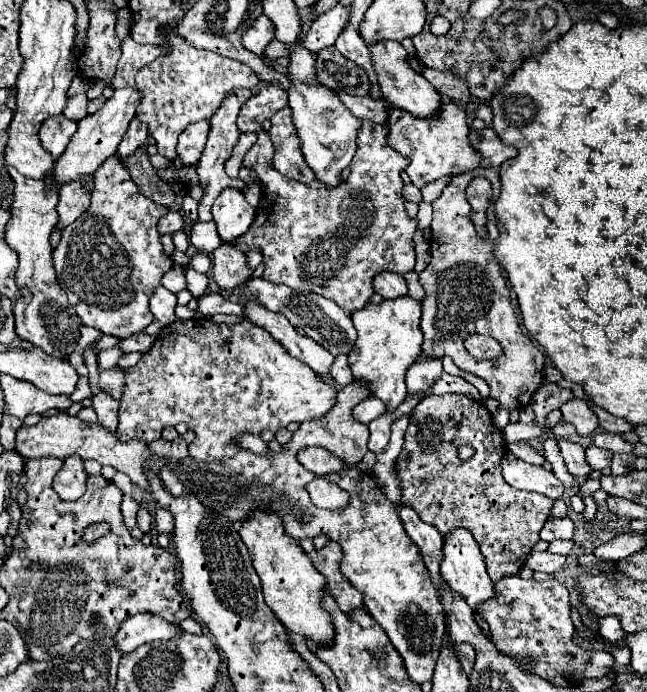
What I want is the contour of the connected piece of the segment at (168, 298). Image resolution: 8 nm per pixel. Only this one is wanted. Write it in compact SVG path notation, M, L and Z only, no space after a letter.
M158 287L154 291L154 295L150 297L150 311L162 323L162 327L166 327L168 323L176 321L174 307L176 307L176 295L170 293L164 287Z

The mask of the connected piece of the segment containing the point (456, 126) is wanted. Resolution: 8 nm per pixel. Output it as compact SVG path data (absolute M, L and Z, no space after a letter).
M442 103L442 109L434 119L416 119L406 111L392 107L388 111L388 129L390 129L388 143L410 159L406 173L418 189L440 177L460 175L480 165L482 155L474 151L468 139L470 129L468 129L466 113L454 103Z

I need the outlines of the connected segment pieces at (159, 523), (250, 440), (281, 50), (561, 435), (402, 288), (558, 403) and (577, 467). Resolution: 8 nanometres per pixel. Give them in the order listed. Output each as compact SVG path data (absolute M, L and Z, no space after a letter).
M158 509L156 511L156 527L158 527L158 533L172 533L172 527L174 527L174 519L172 519L172 513L170 511L164 511L164 509Z
M240 435L238 443L242 445L242 449L250 449L250 451L254 451L254 453L264 453L264 451L268 451L266 443L264 443L258 435Z
M274 39L274 41L270 41L270 45L266 47L264 55L270 57L270 61L276 61L278 57L288 57L288 47L286 47L284 43L280 43L280 41Z
M558 421L554 427L552 427L552 435L558 437L558 439L570 439L572 435L576 435L576 429L564 421Z
M380 273L374 279L374 291L380 293L384 299L396 299L408 293L406 279L398 273Z
M544 381L536 393L532 395L532 409L536 413L536 423L540 423L540 427L544 427L544 421L546 421L546 415L552 411L552 409L560 409L568 399L572 399L572 391L568 389L562 389L558 387L556 383L550 383L550 381Z
M558 441L558 447L562 451L562 457L566 461L570 475L574 475L574 477L588 477L590 475L592 469L588 467L584 447L580 447L578 443L572 443L572 441Z

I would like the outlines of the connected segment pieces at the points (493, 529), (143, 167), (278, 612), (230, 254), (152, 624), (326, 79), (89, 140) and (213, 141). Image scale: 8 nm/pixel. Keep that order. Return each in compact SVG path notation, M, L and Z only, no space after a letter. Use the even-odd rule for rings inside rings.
M452 393L452 395L428 395L414 407L410 415L402 455L398 459L398 475L402 481L404 503L408 503L408 507L412 505L412 509L420 515L420 519L424 523L434 525L442 535L448 535L450 531L460 529L460 527L468 529L474 535L482 555L486 557L488 575L492 583L496 583L498 579L516 575L522 569L532 547L540 541L538 533L542 525L546 523L548 513L554 503L546 495L518 491L518 489L512 489L504 481L500 463L506 451L508 449L504 447L504 435L494 425L492 415L484 407L484 403L474 401L460 393ZM460 445L474 447L476 455L470 461L460 461L458 459Z
M148 143L144 147L140 147L132 157L122 159L122 163L128 167L128 173L132 175L134 183L140 187L142 195L152 199L152 203L156 203L156 205L172 207L176 193L170 191L168 185L164 181L160 181L160 177L156 175L156 169L150 165L146 147L148 147Z
M256 513L242 521L240 537L252 555L252 565L260 577L266 605L274 611L276 619L290 633L298 633L306 641L314 641L316 645L330 645L334 639L334 625L328 611L324 611L320 605L322 597L326 595L326 579L314 569L302 547L290 535L286 535L280 517Z
M222 245L214 253L214 265L212 265L212 279L220 289L234 291L238 285L246 285L252 277L254 269L248 267L246 255L238 251L234 245Z
M140 613L140 615L128 617L122 623L120 631L116 633L116 643L120 651L130 653L144 643L168 641L180 633L182 629L178 625L172 625L166 619L160 619L158 615L152 615L152 613Z
M326 47L318 53L316 75L322 85L332 91L348 91L350 95L370 95L370 81L362 67L348 61L336 47Z
M136 87L114 89L114 95L104 103L104 107L100 111L84 117L78 123L78 131L70 139L64 155L56 161L50 181L64 185L66 181L80 179L86 173L94 173L108 157L112 157L116 153L116 147L118 147L120 139L124 137L130 121L132 121L132 117L136 115L136 107L140 105L140 99L142 99L142 95L140 95L140 91L136 91Z
M240 89L240 91L230 91L226 97L224 97L224 103L220 103L216 115L212 115L210 123L212 123L212 129L210 129L210 135L208 135L208 143L206 143L206 149L202 153L202 159L198 161L198 177L200 177L200 183L204 185L204 199L200 201L200 221L210 221L212 219L212 213L210 213L210 207L214 203L214 199L220 195L222 189L226 187L236 187L236 189L244 189L246 183L240 178L232 178L226 175L224 171L224 161L232 155L232 149L240 137L240 131L236 127L236 117L238 117L238 111L240 107L252 97L250 89Z

